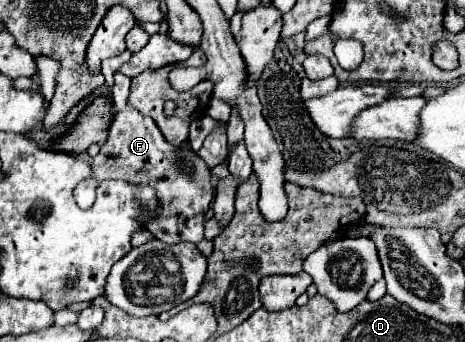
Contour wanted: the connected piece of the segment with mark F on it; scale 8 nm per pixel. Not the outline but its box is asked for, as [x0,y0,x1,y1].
[73,73,215,245]

